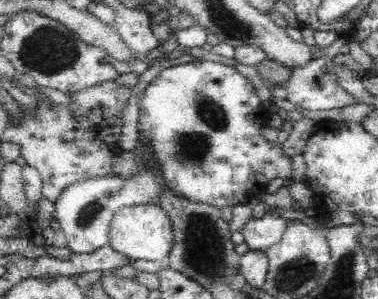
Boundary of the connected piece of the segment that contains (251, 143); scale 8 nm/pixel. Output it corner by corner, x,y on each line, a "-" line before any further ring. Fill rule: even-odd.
202,59
172,64
162,68
148,84
138,105
138,139
132,150
139,165
138,172
124,178
111,170
106,174
76,180
68,184
52,202
55,205
53,216
60,223
71,252
91,253
108,246
114,214
126,207
159,204
166,191
180,199
219,210
238,206
252,196
258,196
272,178
285,178
293,174
290,170
292,159
283,157
283,151
276,142
270,143
261,135
260,126
265,124
265,117
261,113
263,104
252,80
242,76
236,67

